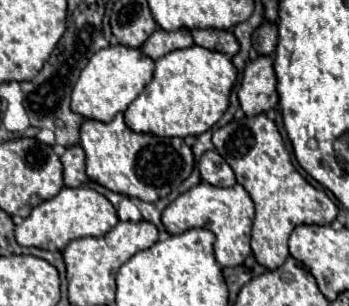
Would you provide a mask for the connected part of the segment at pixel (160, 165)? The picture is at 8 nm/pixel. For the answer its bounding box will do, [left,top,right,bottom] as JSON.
[81,113,195,201]

